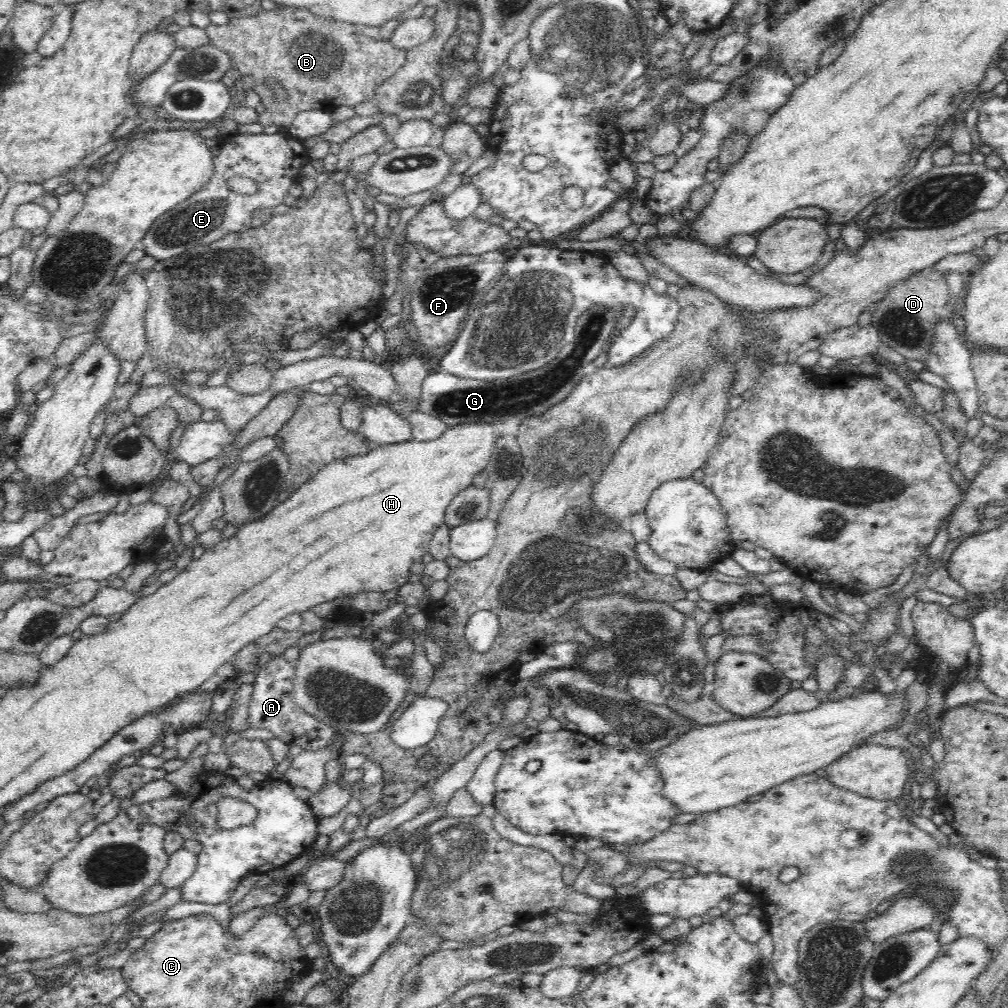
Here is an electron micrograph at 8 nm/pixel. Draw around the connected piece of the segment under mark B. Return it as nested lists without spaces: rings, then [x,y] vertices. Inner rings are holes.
[[[277,6],[267,11],[262,8],[254,16],[232,17],[224,25],[211,22],[205,29],[210,43],[230,55],[235,74],[256,79],[252,87],[266,109],[258,114],[257,122],[264,127],[282,125],[288,128],[294,117],[306,110],[332,113],[339,106],[354,107],[362,102],[374,102],[376,87],[394,76],[404,66],[407,56],[407,50],[396,48],[390,41],[368,38],[360,32],[359,25],[332,18],[320,20],[304,7]],[[270,79],[276,79],[286,92],[282,101],[276,101],[267,87]]]

